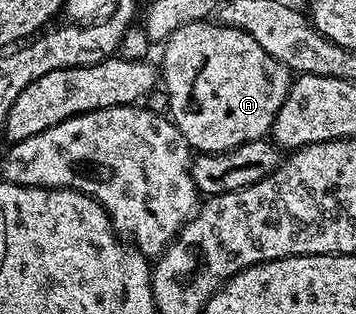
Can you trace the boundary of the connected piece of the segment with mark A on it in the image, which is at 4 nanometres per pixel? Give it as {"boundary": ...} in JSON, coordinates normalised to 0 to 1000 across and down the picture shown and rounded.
{"boundary":[[[607,64],[537,70],[480,108],[455,159],[461,188],[444,197],[444,223],[455,239],[455,287],[461,274],[472,296],[469,360],[542,481],[635,484],[742,439],[761,417],[770,369],[781,369],[781,344],[792,344],[792,318],[803,318],[820,274],[823,239],[789,197],[770,191],[713,115]]]}

